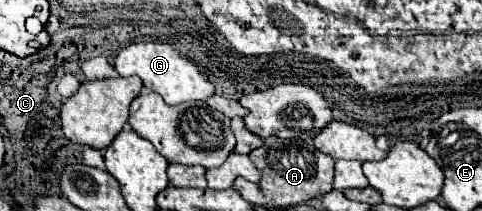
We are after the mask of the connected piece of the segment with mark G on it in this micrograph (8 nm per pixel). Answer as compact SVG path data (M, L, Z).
M131 43L123 47L115 59L115 69L121 77L141 77L143 85L159 93L167 105L179 105L185 101L207 101L215 93L213 83L209 83L199 73L193 62L165 43Z

